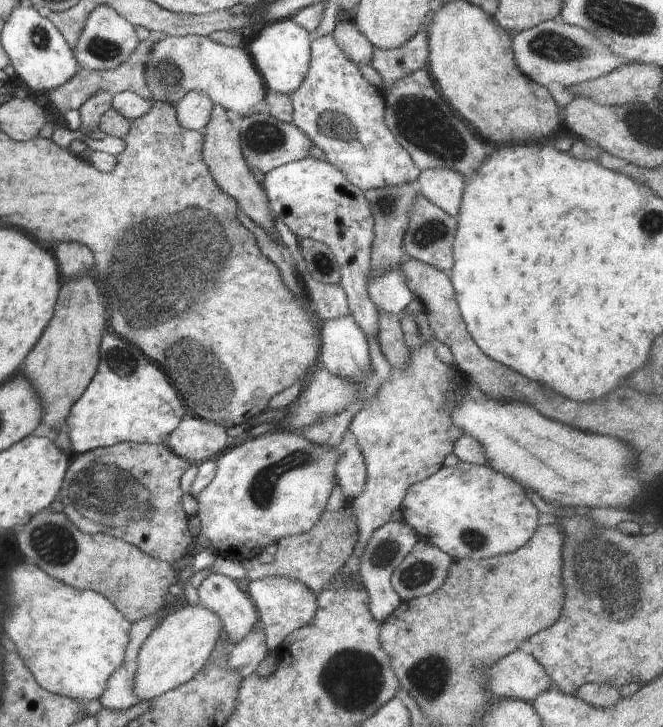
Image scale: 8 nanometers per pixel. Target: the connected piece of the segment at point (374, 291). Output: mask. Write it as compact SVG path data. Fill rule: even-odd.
M401 266L378 277L368 278L367 291L378 311L400 316L415 296L405 283Z

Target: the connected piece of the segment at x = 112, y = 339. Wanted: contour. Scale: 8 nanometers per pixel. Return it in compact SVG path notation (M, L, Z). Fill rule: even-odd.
M106 332L99 348L99 365L86 390L65 418L71 450L84 454L121 442L159 445L188 413L176 388L154 361L136 345Z

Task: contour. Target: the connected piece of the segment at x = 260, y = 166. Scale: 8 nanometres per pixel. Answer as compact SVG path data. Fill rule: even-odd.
M254 113L240 122L240 144L246 164L252 170L266 174L279 166L306 157L313 142L294 123L280 122L269 113Z

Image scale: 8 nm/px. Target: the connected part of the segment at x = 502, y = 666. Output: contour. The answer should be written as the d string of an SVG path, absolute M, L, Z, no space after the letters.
M526 648L495 662L487 677L487 691L494 700L518 699L532 704L539 694L554 686L551 676Z

